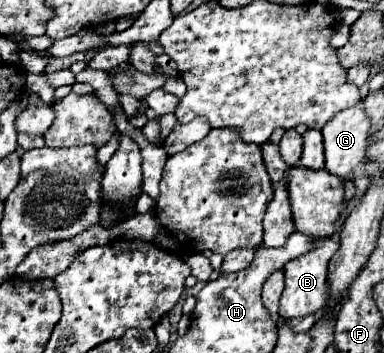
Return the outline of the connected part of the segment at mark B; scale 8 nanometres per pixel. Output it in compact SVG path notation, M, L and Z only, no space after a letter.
M324 239L324 243L320 243L320 241L316 241L316 243L318 243L318 247L304 253L302 257L286 263L286 267L284 267L286 287L280 297L280 317L282 319L304 317L304 315L316 313L324 307L324 299L328 299L328 263L340 245L336 239Z

